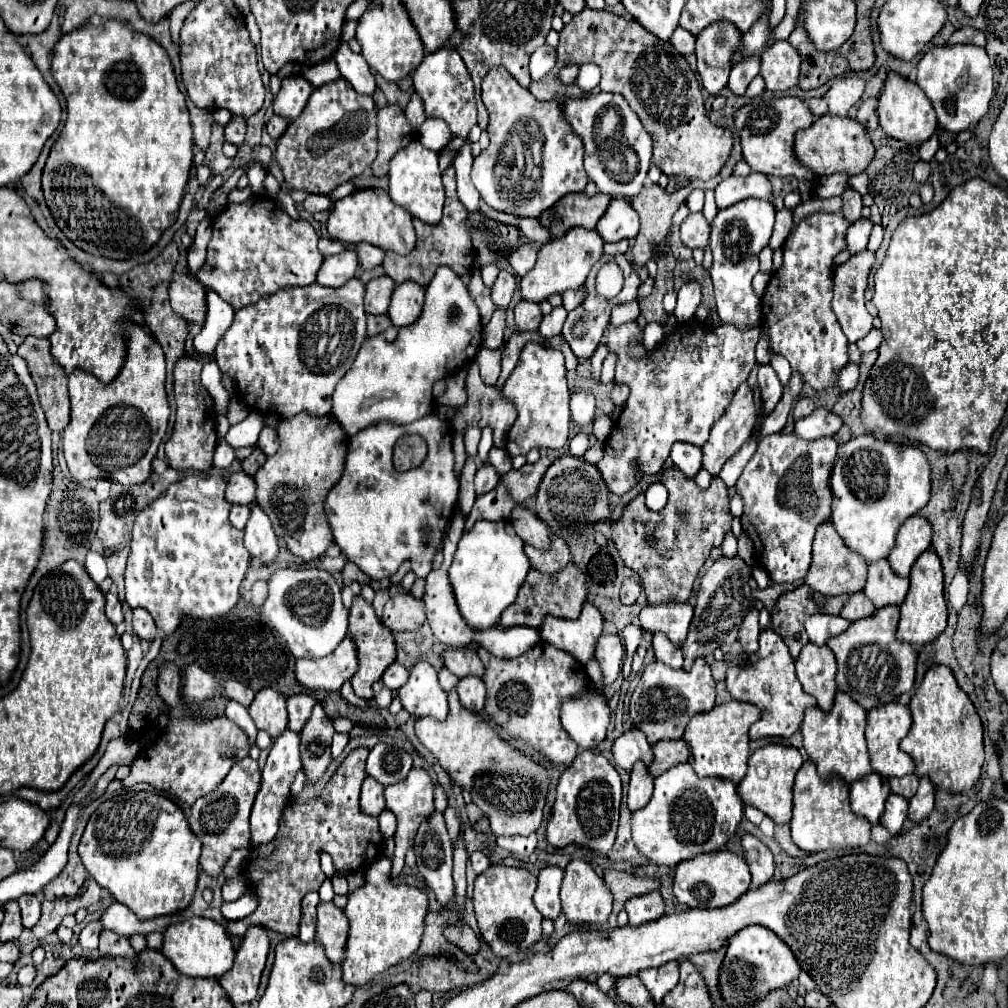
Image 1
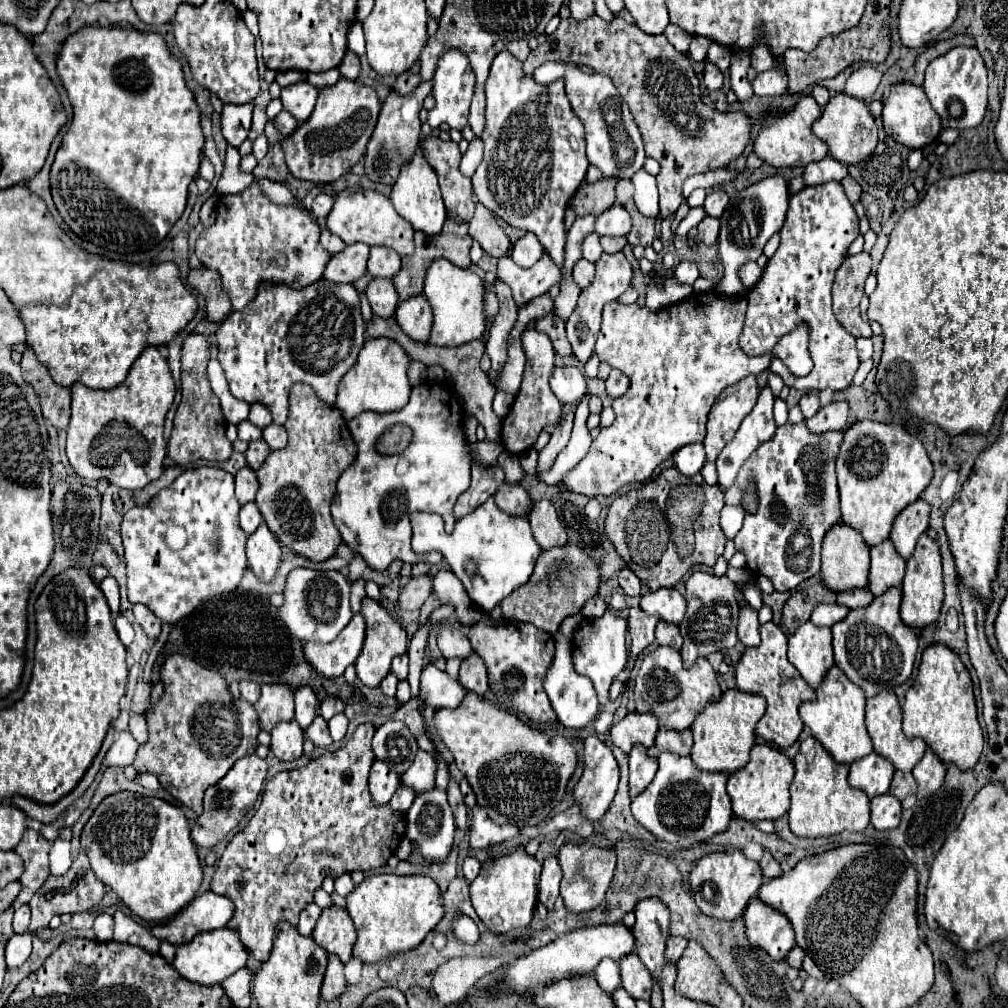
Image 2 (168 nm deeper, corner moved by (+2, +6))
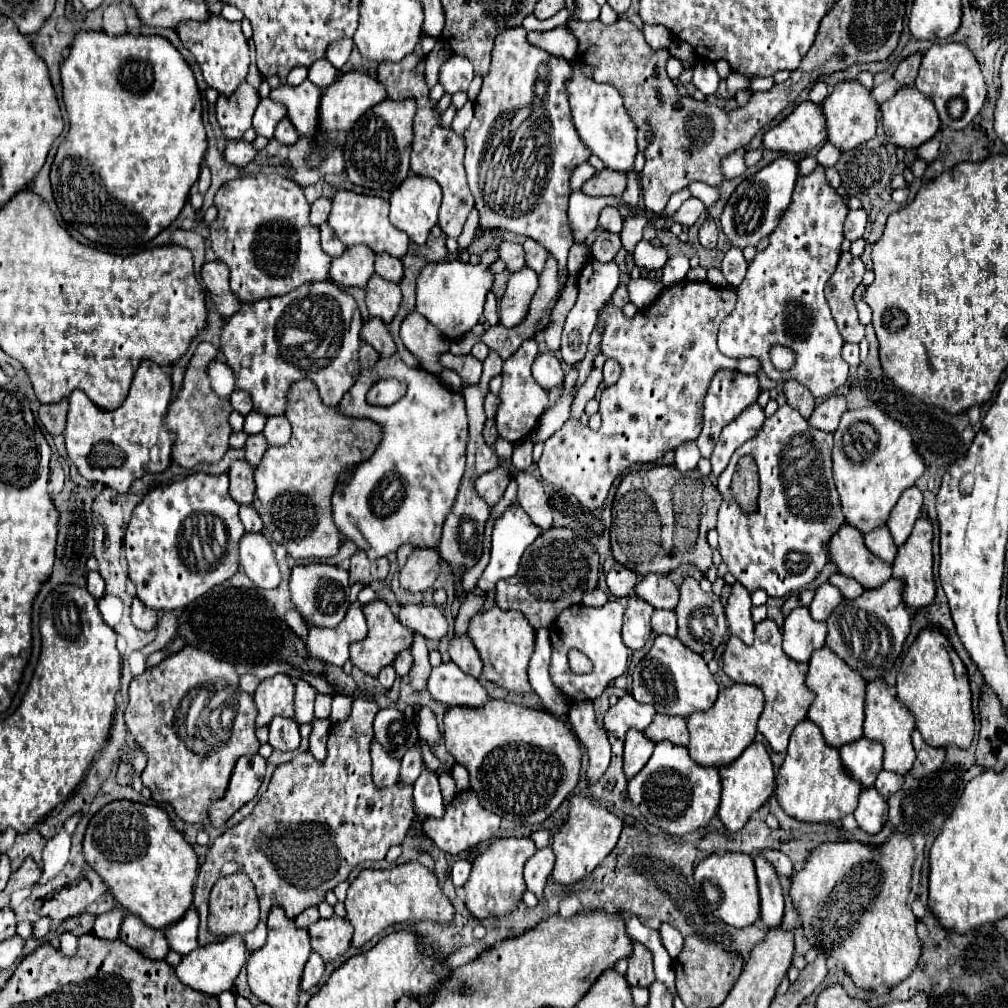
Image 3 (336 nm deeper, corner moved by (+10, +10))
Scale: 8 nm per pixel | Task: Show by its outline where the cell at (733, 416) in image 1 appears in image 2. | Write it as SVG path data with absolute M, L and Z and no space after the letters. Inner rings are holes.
M744 377L718 395L708 415L708 435L704 439L708 461L716 461L726 443L734 439L742 419L756 405L758 393L756 377Z

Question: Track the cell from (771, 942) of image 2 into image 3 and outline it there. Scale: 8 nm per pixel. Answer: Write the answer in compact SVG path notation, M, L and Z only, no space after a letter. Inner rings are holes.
M760 855L754 859L756 879L758 879L758 897L760 897L760 921L766 929L780 927L784 917L784 891L780 887L778 875L772 865Z

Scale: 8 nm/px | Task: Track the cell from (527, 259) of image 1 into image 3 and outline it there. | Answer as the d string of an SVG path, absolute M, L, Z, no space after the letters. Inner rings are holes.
M526 237L522 247L524 247L524 253L526 253L526 265L532 267L536 273L540 273L544 269L546 259L548 259L548 251L530 237Z

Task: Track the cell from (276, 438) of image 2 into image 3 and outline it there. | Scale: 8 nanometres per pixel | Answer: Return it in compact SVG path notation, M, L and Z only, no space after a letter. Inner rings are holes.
M284 415L268 417L262 433L268 445L286 445L290 441L290 421Z

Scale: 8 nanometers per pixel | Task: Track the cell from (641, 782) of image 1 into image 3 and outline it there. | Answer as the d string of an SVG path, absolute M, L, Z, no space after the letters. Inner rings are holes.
M630 729L626 733L626 741L624 741L624 775L626 779L632 779L650 759L654 751L654 743L650 739L646 739L646 735L642 731Z

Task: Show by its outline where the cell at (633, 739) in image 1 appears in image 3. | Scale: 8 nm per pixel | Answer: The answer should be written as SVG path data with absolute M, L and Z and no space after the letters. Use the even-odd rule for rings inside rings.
M624 695L618 699L616 705L612 705L606 715L604 715L604 729L612 733L618 739L624 739L628 729L638 729L644 731L650 721L654 719L656 711L650 705L642 705L630 695Z

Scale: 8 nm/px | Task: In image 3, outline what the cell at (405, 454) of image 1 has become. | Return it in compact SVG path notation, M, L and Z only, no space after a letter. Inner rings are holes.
M310 379L294 381L286 395L286 411L284 415L292 423L292 439L282 447L268 447L262 463L254 471L256 479L256 493L252 507L258 511L260 519L264 521L264 531L270 535L272 541L284 545L286 551L294 559L304 557L334 557L340 547L340 531L332 521L332 507L330 495L336 487L338 475L346 467L354 467L360 461L370 459L376 451L378 443L382 441L382 425L374 423L372 419L350 419L340 413L338 407L326 407L320 401L318 389Z

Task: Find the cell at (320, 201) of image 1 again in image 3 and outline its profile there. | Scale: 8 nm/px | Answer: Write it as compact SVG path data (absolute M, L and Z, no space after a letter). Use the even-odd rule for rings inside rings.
M316 199L312 205L310 205L310 223L312 225L322 225L326 219L328 219L328 213L330 213L330 199Z

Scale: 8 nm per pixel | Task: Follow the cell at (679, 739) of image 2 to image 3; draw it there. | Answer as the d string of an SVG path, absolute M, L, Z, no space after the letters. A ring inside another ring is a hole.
M656 715L650 727L644 731L644 735L658 743L658 741L672 741L674 745L688 745L688 727L686 719L682 717L668 717L668 715Z

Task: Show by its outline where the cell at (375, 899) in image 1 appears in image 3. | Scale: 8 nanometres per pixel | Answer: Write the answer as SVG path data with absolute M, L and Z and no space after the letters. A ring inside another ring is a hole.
M410 861L390 869L364 869L352 881L344 905L348 921L354 925L352 945L358 949L364 943L368 943L374 935L382 933L386 927L398 923L418 923L418 921L448 923L454 919L454 907L442 893L436 875L418 861Z

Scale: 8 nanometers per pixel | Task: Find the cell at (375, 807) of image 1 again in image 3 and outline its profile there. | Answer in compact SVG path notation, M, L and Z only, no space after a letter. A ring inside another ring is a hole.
M372 741L372 779L378 789L396 785L400 761L394 761L376 741Z

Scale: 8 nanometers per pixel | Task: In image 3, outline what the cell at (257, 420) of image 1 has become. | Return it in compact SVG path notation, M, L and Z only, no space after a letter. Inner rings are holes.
M250 411L246 415L246 423L244 423L244 433L252 435L252 433L262 433L262 427L266 425L266 417L260 415L258 411Z

